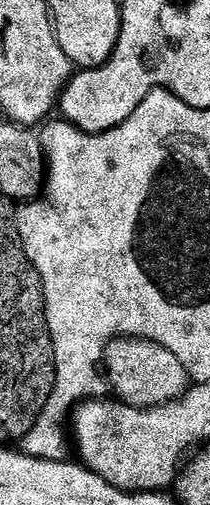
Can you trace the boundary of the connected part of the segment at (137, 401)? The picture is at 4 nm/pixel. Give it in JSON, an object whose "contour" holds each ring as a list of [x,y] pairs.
{"contour":[[[121,337],[111,341],[106,346],[104,377],[112,390],[113,396],[121,404],[131,405],[137,409],[155,409],[158,405],[166,405],[170,401],[175,401],[186,392],[191,384],[190,376],[186,374],[184,363],[180,363],[180,359],[176,359],[176,355],[172,355],[172,351],[168,351],[151,341],[140,341],[135,337]]]}

